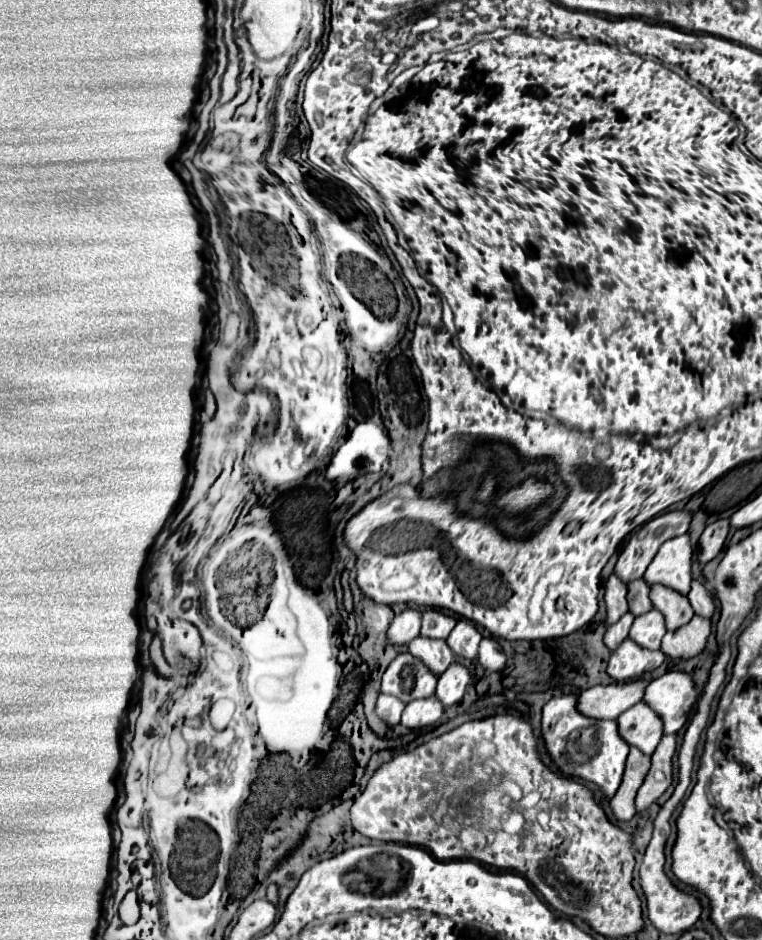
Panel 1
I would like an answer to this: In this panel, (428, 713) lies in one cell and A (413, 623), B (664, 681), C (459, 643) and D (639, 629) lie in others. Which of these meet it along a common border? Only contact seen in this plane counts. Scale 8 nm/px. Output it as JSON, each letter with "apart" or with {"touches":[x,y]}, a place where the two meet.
{"A":"apart","B":"apart","C":"apart","D":"apart"}

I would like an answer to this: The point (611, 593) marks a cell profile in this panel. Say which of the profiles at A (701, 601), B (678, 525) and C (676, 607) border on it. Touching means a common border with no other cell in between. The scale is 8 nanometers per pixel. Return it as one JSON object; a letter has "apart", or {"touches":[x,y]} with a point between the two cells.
{"A":"apart","B":{"touches":[620,578]},"C":"apart"}

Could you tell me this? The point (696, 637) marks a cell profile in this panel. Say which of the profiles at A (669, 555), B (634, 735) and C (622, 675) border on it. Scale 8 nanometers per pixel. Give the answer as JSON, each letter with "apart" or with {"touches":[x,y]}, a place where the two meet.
{"A":"apart","B":"apart","C":{"touches":[664,653]}}

